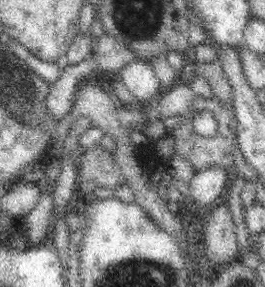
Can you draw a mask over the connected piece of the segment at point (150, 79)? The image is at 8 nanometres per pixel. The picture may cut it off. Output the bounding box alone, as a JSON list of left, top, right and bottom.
[116,60,162,104]

